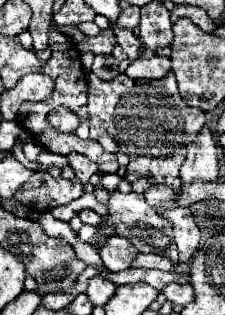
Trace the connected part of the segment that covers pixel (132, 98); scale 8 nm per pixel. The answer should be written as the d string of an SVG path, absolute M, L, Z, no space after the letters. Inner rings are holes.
M170 72L162 80L130 80L124 74L116 76L110 82L104 80L88 80L88 122L90 122L90 138L98 140L102 134L110 134L122 152L128 154L130 164L126 172L126 180L138 180L140 176L154 176L156 182L178 190L180 182L180 166L186 158L186 144L190 144L206 118L198 108L186 106L186 102L178 94L176 78Z

